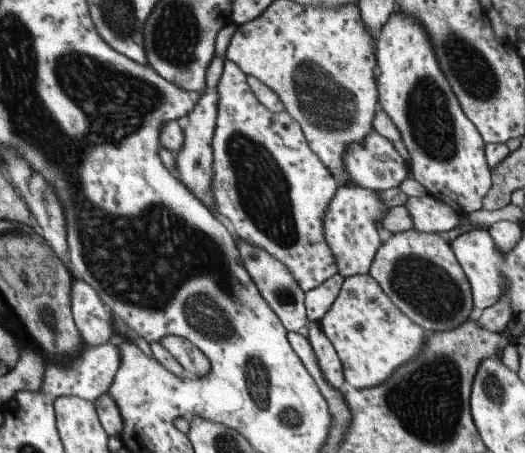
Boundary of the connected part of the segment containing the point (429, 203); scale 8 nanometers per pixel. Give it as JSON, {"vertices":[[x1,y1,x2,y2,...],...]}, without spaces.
{"vertices":[[432,196,409,197,405,203,414,217,416,230,421,232,450,233,458,230,462,225,463,215,452,209,451,205,444,203]]}

